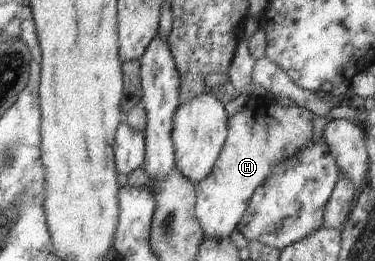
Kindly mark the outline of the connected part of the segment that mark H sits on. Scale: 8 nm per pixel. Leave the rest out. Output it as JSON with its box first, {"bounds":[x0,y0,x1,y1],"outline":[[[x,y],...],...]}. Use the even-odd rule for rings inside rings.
{"bounds":[196,94,316,239],"outline":[[[268,94],[265,97],[264,99],[259,98],[259,96],[252,96],[250,102],[241,111],[229,117],[228,139],[221,150],[215,171],[207,179],[196,184],[196,216],[209,237],[219,239],[231,237],[232,233],[239,228],[245,212],[248,211],[248,205],[253,194],[260,188],[260,185],[269,179],[274,167],[295,157],[311,142],[311,135],[315,137],[316,115],[310,109],[297,104],[284,106],[275,100],[273,95]]]}

